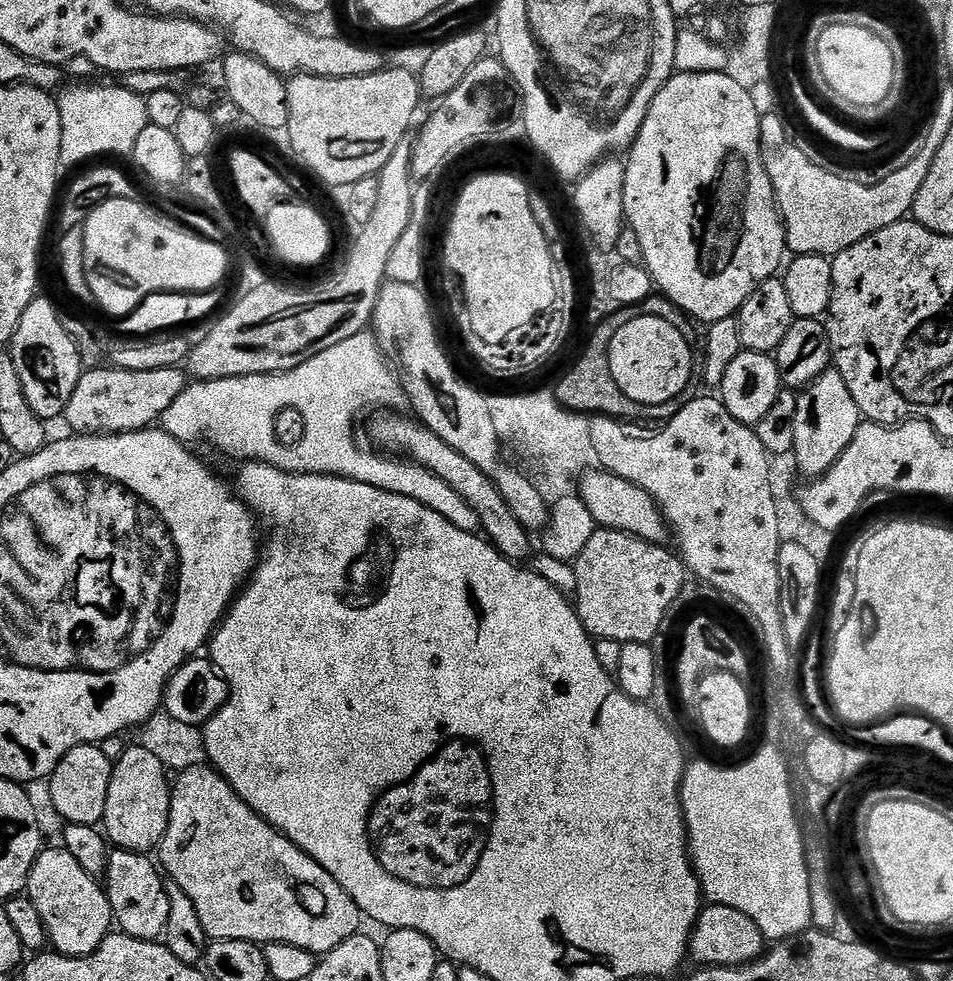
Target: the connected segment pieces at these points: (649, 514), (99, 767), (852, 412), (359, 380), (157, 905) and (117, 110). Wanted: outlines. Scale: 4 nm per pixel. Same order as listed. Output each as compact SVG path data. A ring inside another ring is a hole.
M603 470L585 471L579 480L579 498L582 502L586 502L586 510L590 510L590 514L600 528L629 532L631 536L637 536L651 544L667 545L669 543L668 522L661 514L654 498L646 494L642 486L634 486L634 482L626 482L626 478L618 478L612 472Z
M95 744L74 746L62 762L53 770L47 781L48 796L61 816L61 821L69 824L99 825L106 814L106 794L110 794L113 757L104 753L103 747Z
M829 368L808 386L800 395L798 415L794 418L794 446L799 475L807 478L822 478L842 458L846 446L854 438L862 423L858 406L847 389L840 372Z
M365 330L346 338L346 342L338 342L338 346L330 346L316 353L306 362L302 362L289 372L274 372L271 376L231 376L221 380L196 380L189 383L173 404L167 408L158 421L159 427L171 434L182 444L195 445L195 440L209 440L220 452L233 456L239 462L255 462L269 464L280 472L290 474L318 474L319 476L341 476L354 482L366 482L366 486L374 486L378 490L390 490L390 494L402 494L406 498L414 498L414 502L422 502L422 506L430 506L446 522L454 522L458 530L479 533L482 525L478 514L470 510L466 498L454 490L436 472L413 464L407 458L393 458L381 454L371 447L360 448L356 441L356 419L371 408L376 410L400 410L405 407L406 397L399 375L394 371L389 357L380 348L379 342L371 331ZM287 408L293 408L304 423L304 433L300 440L293 444L283 444L276 437L276 419Z
M125 848L109 851L106 891L112 907L115 927L123 935L133 936L139 940L155 941L163 937L166 922L170 918L168 884L157 861L151 855L131 852Z
M80 84L77 88L65 87L58 96L60 117L62 118L61 165L80 164L83 160L90 159L91 156L104 156L107 152L131 153L135 143L138 142L139 134L149 126L144 101L145 97L123 86L107 88L104 84Z

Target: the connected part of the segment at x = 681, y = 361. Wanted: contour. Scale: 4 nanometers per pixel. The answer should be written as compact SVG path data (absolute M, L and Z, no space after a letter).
M656 316L634 318L618 330L609 346L611 373L627 398L644 404L670 402L685 395L692 380L690 341L670 322Z

